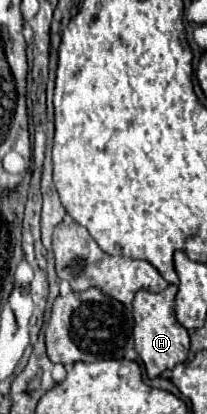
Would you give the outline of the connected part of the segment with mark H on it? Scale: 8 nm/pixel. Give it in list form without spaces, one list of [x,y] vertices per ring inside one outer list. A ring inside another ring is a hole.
[[[168,285],[162,293],[150,293],[150,291],[138,291],[132,303],[132,313],[134,313],[134,343],[136,343],[136,353],[140,355],[148,379],[160,377],[164,371],[174,369],[174,365],[184,363],[190,353],[190,339],[188,331],[176,321],[174,317],[174,297],[176,297],[176,287]]]

